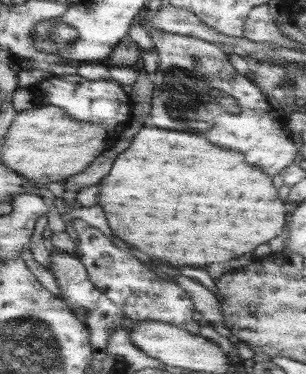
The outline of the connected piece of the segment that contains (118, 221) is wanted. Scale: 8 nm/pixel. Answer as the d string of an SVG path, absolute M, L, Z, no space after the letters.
M141 127L131 145L117 155L99 187L99 205L107 215L113 235L173 267L203 267L239 257L277 237L287 220L285 203L277 197L271 177L261 169L247 165L241 153L219 149L197 135L167 129L161 131L157 127Z

